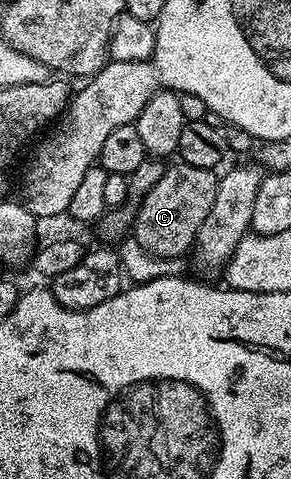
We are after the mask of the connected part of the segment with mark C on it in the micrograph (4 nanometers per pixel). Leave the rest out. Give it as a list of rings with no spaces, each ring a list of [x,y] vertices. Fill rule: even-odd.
[[[181,163],[171,164],[164,179],[144,195],[138,213],[134,216],[132,236],[146,253],[157,257],[177,259],[191,252],[194,240],[200,231],[200,223],[208,219],[212,202],[216,199],[219,174],[212,169],[192,167]]]

